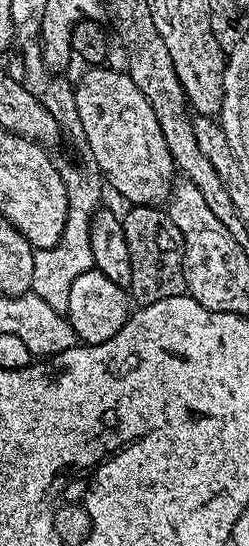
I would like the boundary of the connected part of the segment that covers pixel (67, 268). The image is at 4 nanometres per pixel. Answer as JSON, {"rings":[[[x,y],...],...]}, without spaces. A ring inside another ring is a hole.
{"rings":[[[85,133],[67,138],[67,145],[75,149],[79,161],[60,168],[62,180],[67,189],[67,215],[61,239],[52,249],[37,249],[34,255],[33,285],[31,291],[41,297],[58,313],[66,314],[69,305],[71,284],[79,275],[94,268],[91,243],[91,221],[100,206],[101,191],[105,181],[97,165],[97,157],[90,148]],[[99,203],[99,204],[98,204]]]}

